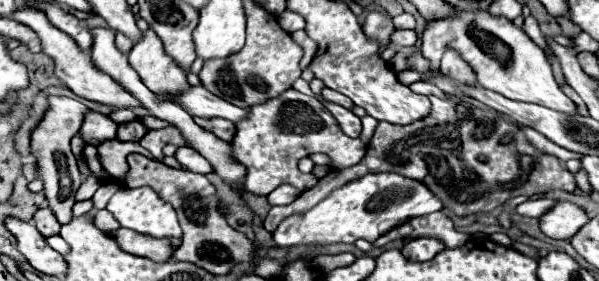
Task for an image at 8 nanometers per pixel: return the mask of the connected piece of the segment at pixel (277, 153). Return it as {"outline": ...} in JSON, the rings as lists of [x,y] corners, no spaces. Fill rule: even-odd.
{"outline":[[[294,88],[250,108],[250,116],[236,124],[236,134],[230,146],[234,150],[234,160],[246,166],[242,190],[256,196],[268,196],[280,184],[290,184],[300,192],[314,188],[318,184],[318,178],[306,176],[298,170],[300,158],[306,158],[314,152],[328,154],[334,168],[354,166],[366,154],[366,144],[362,140],[354,140],[342,134],[334,116],[314,96],[300,94]],[[296,148],[304,148],[306,152],[294,152]]]}

